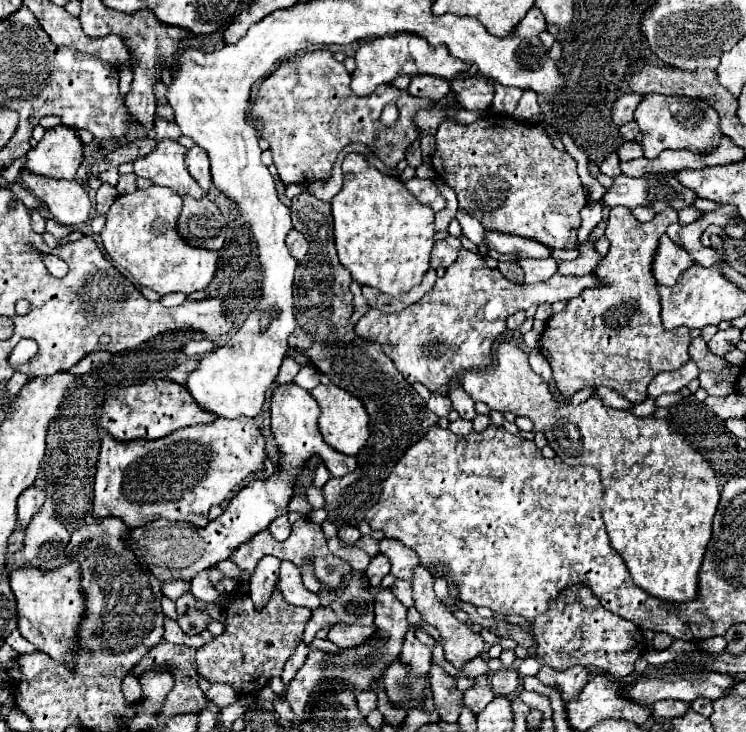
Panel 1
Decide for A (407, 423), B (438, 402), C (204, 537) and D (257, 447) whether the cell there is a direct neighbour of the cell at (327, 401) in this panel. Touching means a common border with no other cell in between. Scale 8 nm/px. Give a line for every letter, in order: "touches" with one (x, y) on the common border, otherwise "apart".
A: touches (363, 406)
B: apart
C: touches (320, 432)
D: apart

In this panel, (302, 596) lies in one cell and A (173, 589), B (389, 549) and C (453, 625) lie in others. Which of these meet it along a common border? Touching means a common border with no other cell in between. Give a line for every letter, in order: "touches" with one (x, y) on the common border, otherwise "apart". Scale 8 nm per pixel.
A: apart
B: apart
C: apart

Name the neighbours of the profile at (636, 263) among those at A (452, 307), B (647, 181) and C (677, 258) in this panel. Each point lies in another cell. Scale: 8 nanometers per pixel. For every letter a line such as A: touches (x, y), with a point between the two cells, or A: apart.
A: touches (591, 287)
B: touches (668, 207)
C: touches (653, 259)

